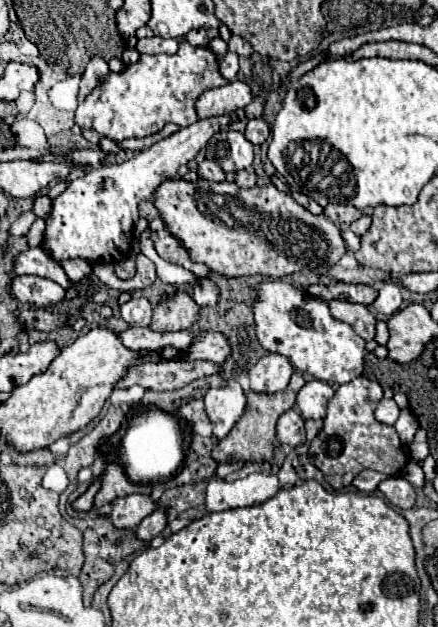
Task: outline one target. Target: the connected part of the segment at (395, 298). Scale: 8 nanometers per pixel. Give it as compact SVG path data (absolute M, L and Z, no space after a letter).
M381 282L379 284L379 296L377 300L373 302L375 310L379 314L385 314L385 316L393 316L395 312L399 312L401 304L403 304L403 298L401 298L401 288L397 284L387 284L387 282Z

